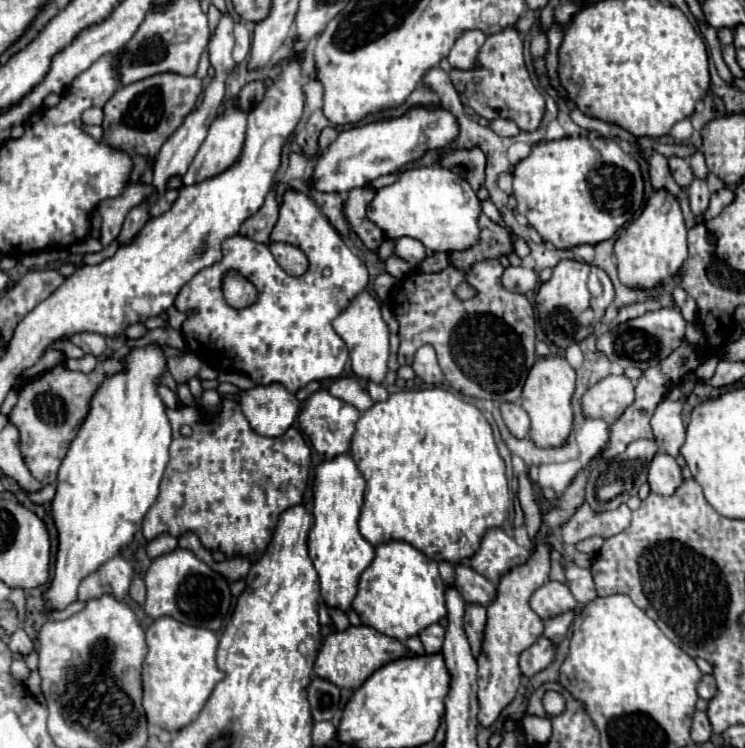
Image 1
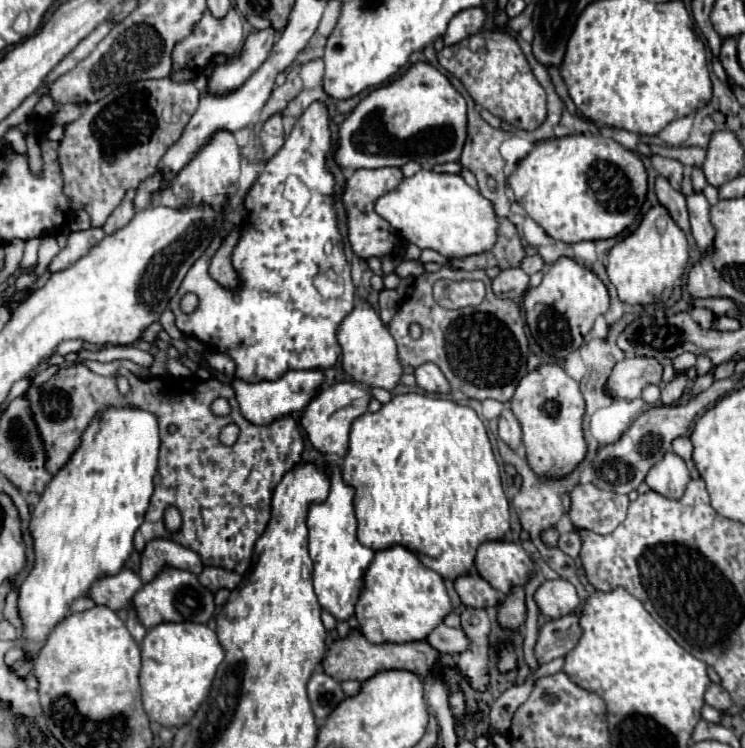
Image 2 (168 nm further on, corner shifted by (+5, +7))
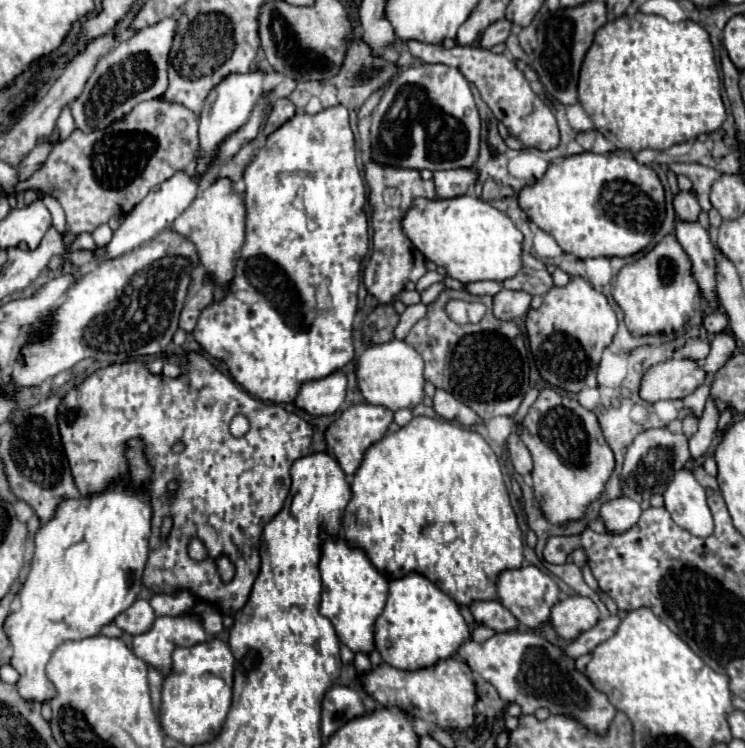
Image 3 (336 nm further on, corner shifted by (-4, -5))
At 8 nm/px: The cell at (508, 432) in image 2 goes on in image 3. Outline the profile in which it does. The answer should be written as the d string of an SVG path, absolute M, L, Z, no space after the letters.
M510 434L508 450L510 450L510 460L514 464L514 470L522 476L530 474L532 472L532 456L530 456L528 448L524 446L524 442L520 440L518 434Z

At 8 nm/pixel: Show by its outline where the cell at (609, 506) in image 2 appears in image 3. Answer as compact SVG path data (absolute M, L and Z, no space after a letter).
M626 496L608 500L600 508L600 520L604 522L608 534L624 534L624 532L628 532L638 522L640 514L642 514L640 504L626 498Z

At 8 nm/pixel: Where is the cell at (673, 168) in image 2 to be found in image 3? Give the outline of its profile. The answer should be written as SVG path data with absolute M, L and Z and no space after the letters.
M678 192L674 198L674 208L680 220L696 220L700 214L700 204L690 192Z

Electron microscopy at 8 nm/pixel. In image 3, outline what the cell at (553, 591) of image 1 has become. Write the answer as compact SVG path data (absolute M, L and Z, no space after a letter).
M570 596L560 600L550 614L550 622L558 636L564 640L574 640L578 634L586 632L598 622L598 608L586 596Z

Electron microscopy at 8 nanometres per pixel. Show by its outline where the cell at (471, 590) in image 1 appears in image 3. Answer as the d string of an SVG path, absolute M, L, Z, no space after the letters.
M474 600L470 604L470 612L476 620L476 624L488 626L496 632L508 632L516 630L518 620L508 612L498 600Z

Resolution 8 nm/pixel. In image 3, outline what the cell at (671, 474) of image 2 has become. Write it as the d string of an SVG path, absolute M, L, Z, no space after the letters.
M690 470L676 472L664 492L664 504L678 526L702 538L712 534L714 522L706 504L706 490L698 484Z

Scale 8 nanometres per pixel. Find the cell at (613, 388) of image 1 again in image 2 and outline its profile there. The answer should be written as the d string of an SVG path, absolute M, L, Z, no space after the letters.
M625 358L617 362L609 376L611 396L619 400L635 400L641 396L643 388L651 384L661 384L663 364L657 358Z

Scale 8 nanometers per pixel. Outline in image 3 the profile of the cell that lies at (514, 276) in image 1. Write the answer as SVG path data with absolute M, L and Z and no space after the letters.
M500 290L494 296L494 316L500 320L516 320L530 310L532 296L520 290Z

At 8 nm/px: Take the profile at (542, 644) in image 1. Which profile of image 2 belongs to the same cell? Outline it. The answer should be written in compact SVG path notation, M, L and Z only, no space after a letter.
M569 614L557 620L549 620L539 630L539 640L535 646L535 654L539 664L545 664L553 658L565 656L573 650L581 638L581 614Z

